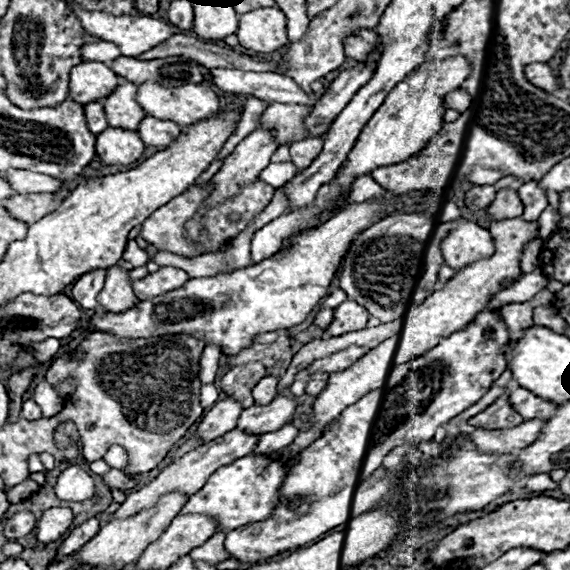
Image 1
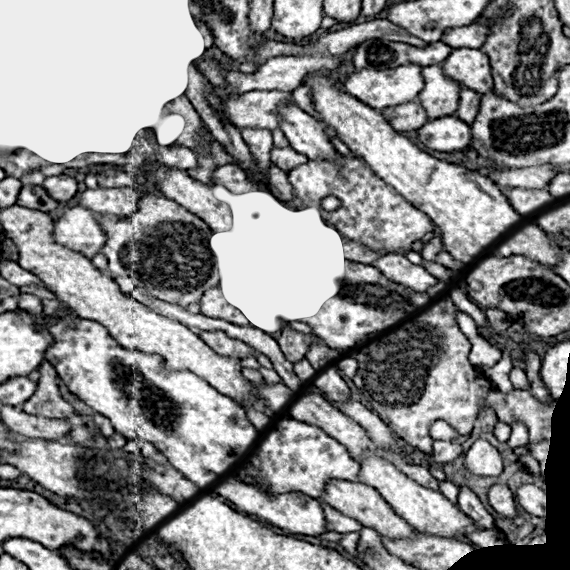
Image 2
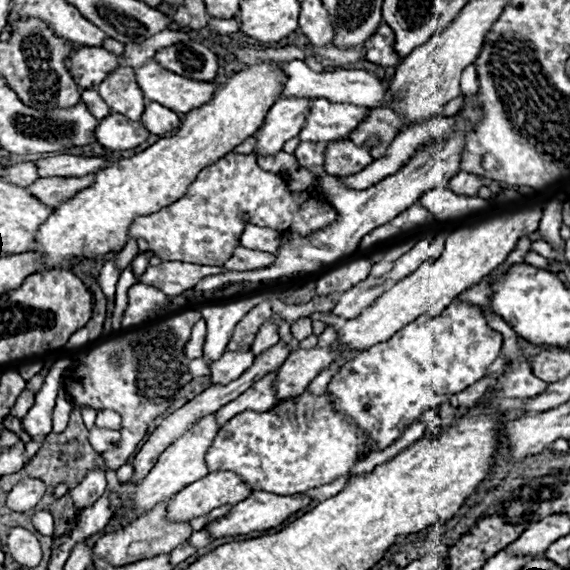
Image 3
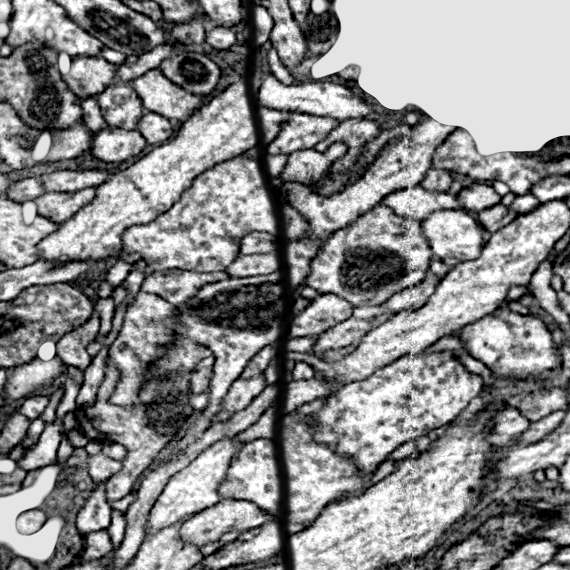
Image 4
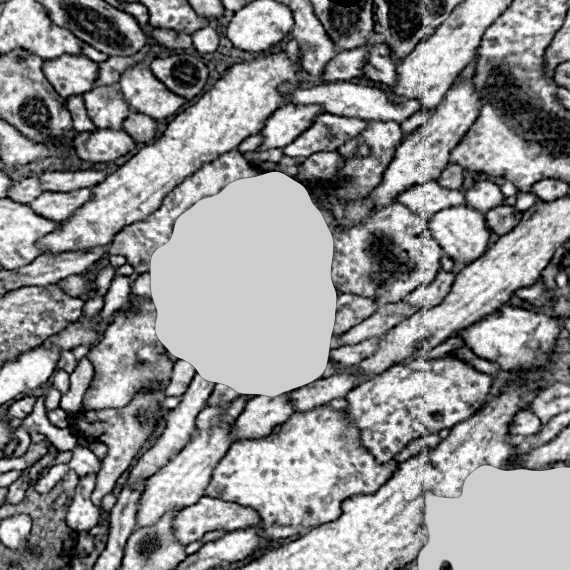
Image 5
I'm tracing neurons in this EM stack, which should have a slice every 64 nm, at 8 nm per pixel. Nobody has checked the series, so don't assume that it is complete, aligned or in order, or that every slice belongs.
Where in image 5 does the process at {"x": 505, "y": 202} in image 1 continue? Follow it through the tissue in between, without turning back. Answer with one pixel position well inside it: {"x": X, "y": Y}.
{"x": 501, "y": 219}

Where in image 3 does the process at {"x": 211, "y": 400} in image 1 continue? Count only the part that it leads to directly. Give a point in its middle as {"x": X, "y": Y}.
{"x": 198, "y": 369}

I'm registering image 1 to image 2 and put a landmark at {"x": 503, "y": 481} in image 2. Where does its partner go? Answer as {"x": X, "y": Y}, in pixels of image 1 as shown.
{"x": 53, "y": 506}

